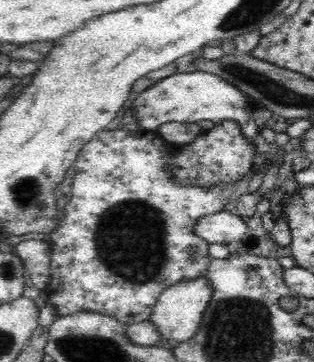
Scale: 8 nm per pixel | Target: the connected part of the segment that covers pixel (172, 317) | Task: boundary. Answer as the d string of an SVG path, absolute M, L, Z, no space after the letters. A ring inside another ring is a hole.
M205 275L176 282L176 284L168 286L158 297L152 314L149 316L149 321L158 329L162 338L167 341L188 341L199 329L211 296L212 287Z

